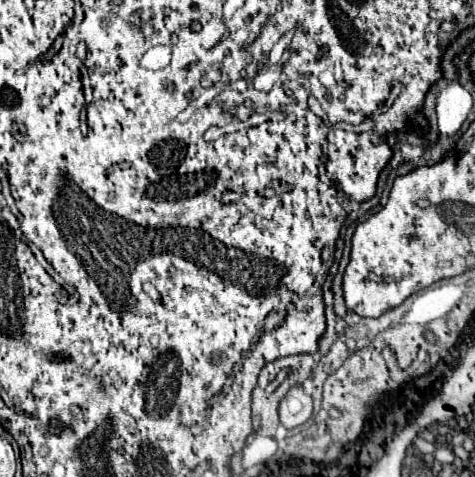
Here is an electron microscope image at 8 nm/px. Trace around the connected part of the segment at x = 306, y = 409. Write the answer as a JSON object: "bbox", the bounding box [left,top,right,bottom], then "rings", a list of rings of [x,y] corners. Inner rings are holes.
{"bbox":[279,387,313,429],"rings":[[[293,387],[293,389],[285,395],[285,399],[281,401],[281,407],[279,407],[281,425],[287,427],[287,429],[299,427],[299,425],[303,425],[305,421],[309,421],[311,411],[313,411],[313,401],[311,401],[311,397],[307,397],[307,395],[301,391],[301,387]]]}

